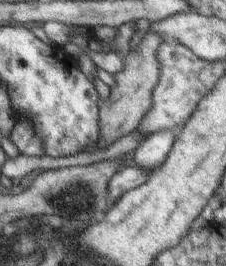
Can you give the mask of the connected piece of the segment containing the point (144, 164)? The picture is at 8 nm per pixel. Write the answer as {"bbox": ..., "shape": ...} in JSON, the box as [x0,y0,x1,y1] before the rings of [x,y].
{"bbox":[134,130,175,171],"shape":[[[164,130],[149,135],[134,151],[134,165],[146,171],[160,167],[170,154],[175,138],[175,130]]]}

